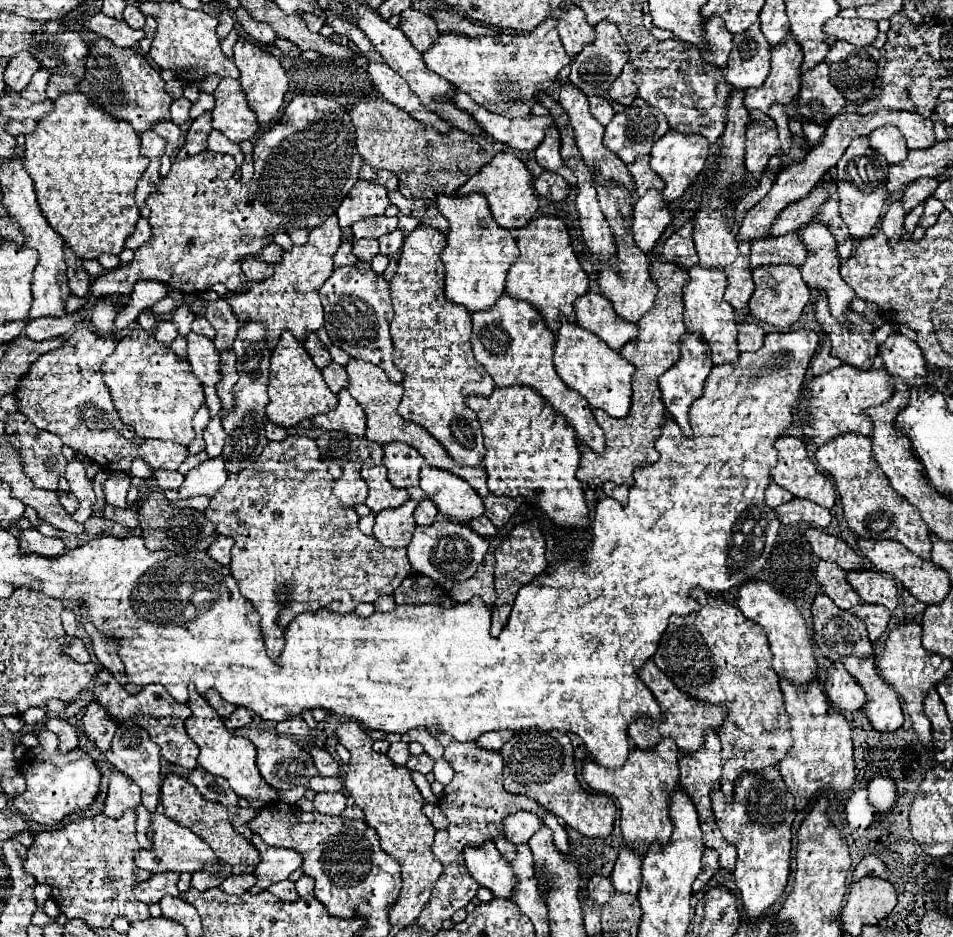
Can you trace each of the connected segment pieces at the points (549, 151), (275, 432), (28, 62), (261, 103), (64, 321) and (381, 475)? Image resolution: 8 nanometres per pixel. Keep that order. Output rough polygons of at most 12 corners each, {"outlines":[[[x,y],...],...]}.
{"outlines":[[[546,131],[534,155],[540,167],[562,175],[568,185],[576,177],[560,159],[560,133]],[[264,421],[266,437],[280,441],[286,437],[286,429],[272,421]],[[20,51],[6,65],[4,81],[20,91],[40,69],[40,63]],[[248,39],[234,45],[240,83],[258,125],[284,103],[280,59]],[[82,313],[38,317],[22,333],[34,341],[68,335]],[[384,465],[362,467],[368,485],[366,505],[378,513],[410,499],[396,489]]]}

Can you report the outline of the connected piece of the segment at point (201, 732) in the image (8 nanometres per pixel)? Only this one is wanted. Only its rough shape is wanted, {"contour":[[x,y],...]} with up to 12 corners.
{"contour":[[190,693],[186,731],[198,763],[236,795],[278,799],[256,767],[256,749],[226,731],[218,713]]}

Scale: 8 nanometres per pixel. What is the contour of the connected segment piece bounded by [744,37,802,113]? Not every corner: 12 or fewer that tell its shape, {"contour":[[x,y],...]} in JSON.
{"contour":[[794,37],[772,49],[768,79],[746,89],[748,111],[788,105],[800,93]]}

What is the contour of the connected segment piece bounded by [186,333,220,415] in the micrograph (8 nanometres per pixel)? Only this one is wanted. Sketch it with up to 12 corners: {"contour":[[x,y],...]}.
{"contour":[[188,333],[188,361],[204,387],[210,415],[220,413],[220,353],[210,339]]}

